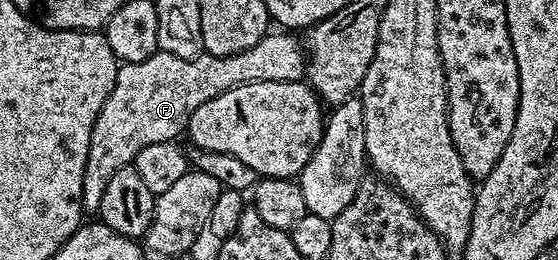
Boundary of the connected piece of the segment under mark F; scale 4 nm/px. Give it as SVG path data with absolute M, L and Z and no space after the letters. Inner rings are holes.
M271 30L256 46L231 56L203 54L189 60L156 50L143 60L123 63L116 74L112 94L108 94L92 126L88 162L84 166L83 209L97 213L108 178L116 170L131 167L144 146L177 141L178 135L187 131L196 108L209 99L242 83L301 81L306 75L308 57L303 41L294 36L297 35L290 30Z

